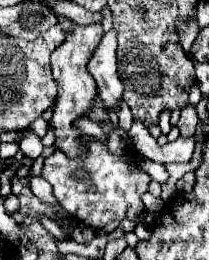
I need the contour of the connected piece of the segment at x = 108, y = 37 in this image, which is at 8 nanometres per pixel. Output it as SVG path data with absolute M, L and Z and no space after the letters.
M108 31L100 39L88 63L88 73L96 81L98 97L102 99L104 107L108 111L116 111L120 107L124 85L116 71L116 33L114 31Z

